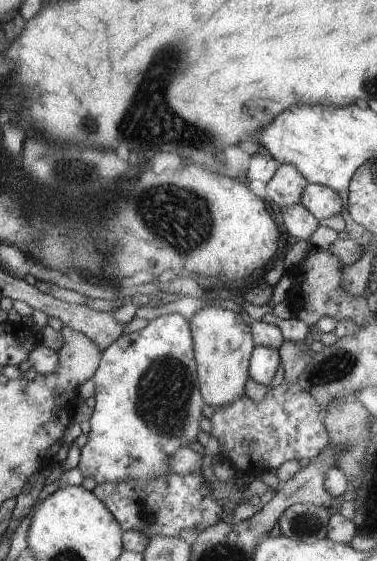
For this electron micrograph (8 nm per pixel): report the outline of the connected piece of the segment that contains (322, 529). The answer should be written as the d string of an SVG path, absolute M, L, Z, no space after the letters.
M293 504L280 517L281 535L296 542L313 543L328 536L332 510L313 504Z

